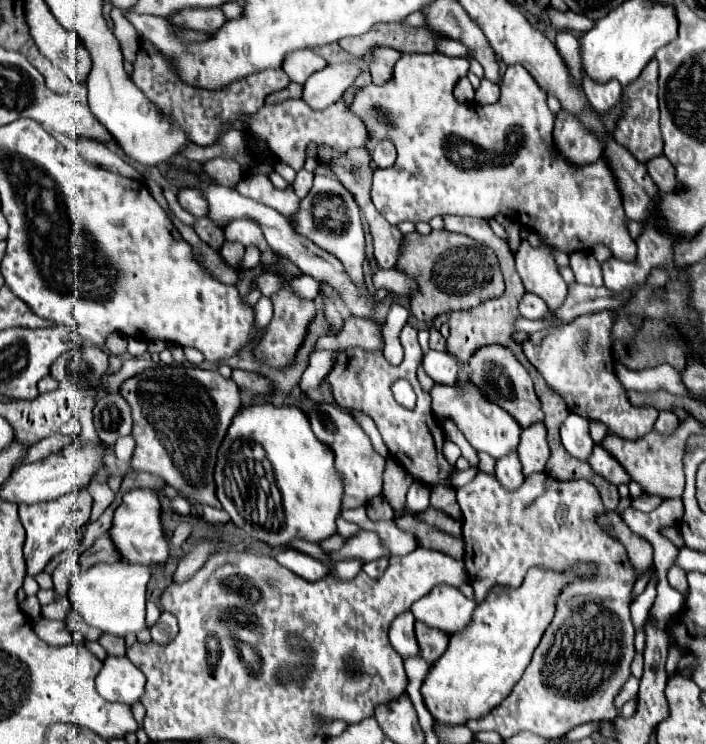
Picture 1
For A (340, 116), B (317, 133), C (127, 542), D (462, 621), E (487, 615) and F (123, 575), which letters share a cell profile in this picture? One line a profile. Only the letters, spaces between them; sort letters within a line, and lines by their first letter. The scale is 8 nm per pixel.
A B
C
D
E
F

